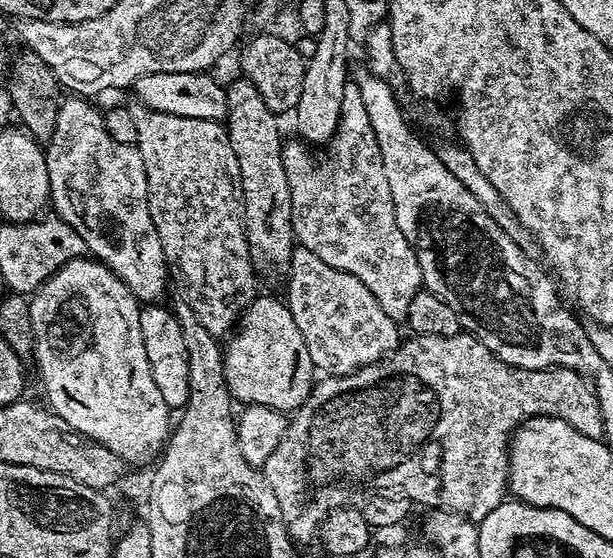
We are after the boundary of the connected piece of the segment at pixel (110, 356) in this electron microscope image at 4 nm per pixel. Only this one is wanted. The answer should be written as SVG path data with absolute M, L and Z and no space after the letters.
M90 256L75 257L69 263L65 263L56 273L53 273L45 284L40 285L30 298L31 306L31 330L33 331L33 362L39 368L39 377L43 380L43 389L47 392L46 404L52 413L57 414L71 429L77 430L91 441L101 443L113 451L113 455L120 457L128 466L143 465L146 461L154 462L160 456L165 442L173 428L173 413L168 409L165 399L161 399L161 391L157 391L157 379L153 379L153 371L149 367L149 359L145 355L145 339L141 339L141 312L140 302L125 287L125 283L115 272L96 261Z

